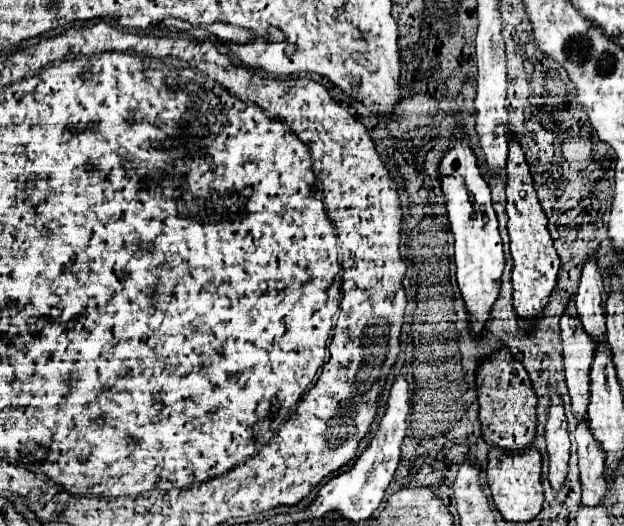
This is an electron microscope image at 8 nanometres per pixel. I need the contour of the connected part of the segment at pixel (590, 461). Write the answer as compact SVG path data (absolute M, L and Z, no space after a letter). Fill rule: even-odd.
M588 420L578 422L574 430L574 438L578 442L578 468L582 480L582 502L586 506L600 504L602 496L606 494L606 480L604 480L604 450L600 442L594 438Z

